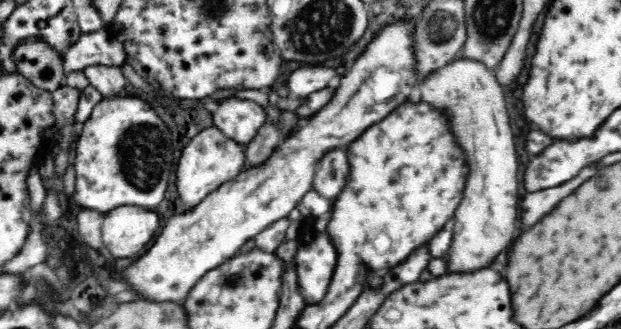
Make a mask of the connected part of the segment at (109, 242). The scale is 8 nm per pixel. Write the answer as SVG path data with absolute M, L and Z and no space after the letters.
M145 208L110 210L105 213L102 227L103 251L113 258L131 258L153 240L157 228L157 214Z

